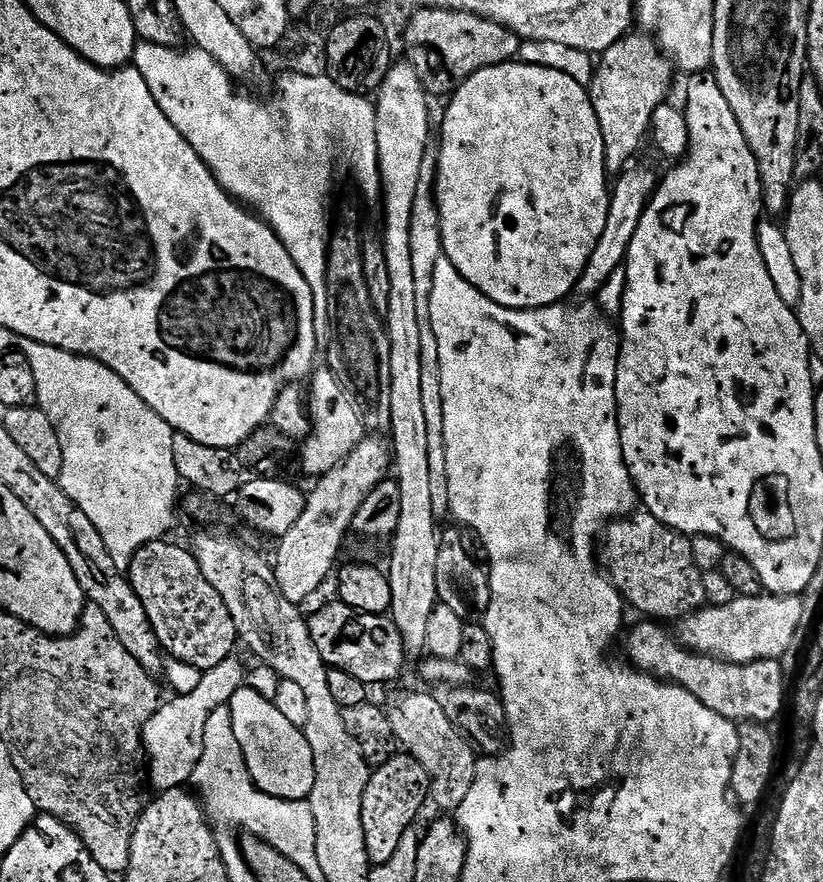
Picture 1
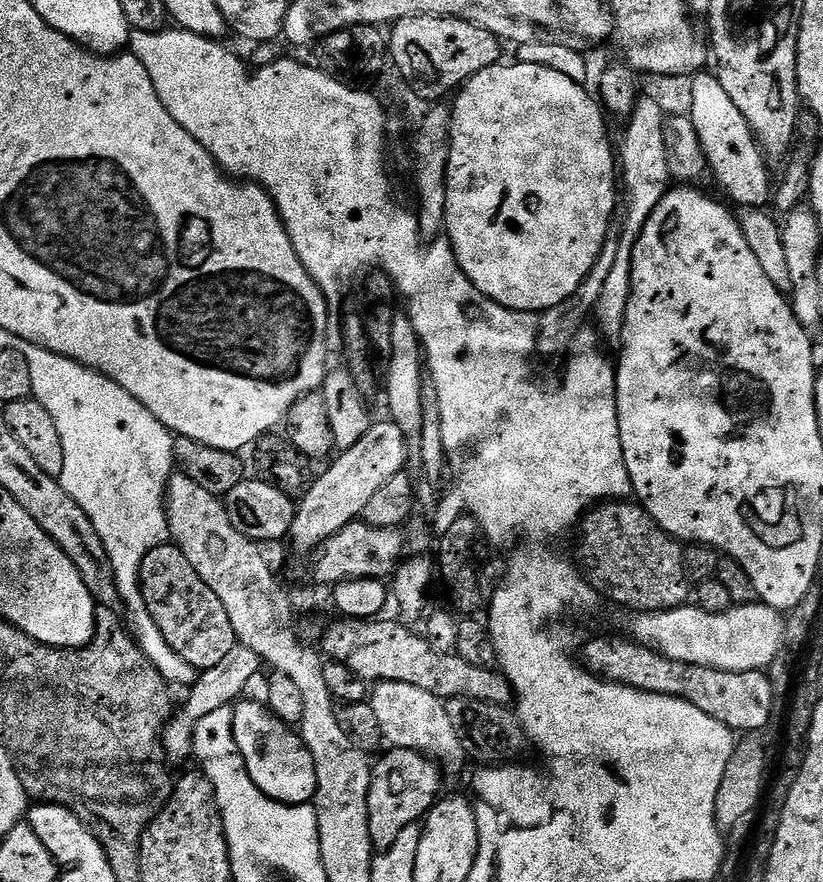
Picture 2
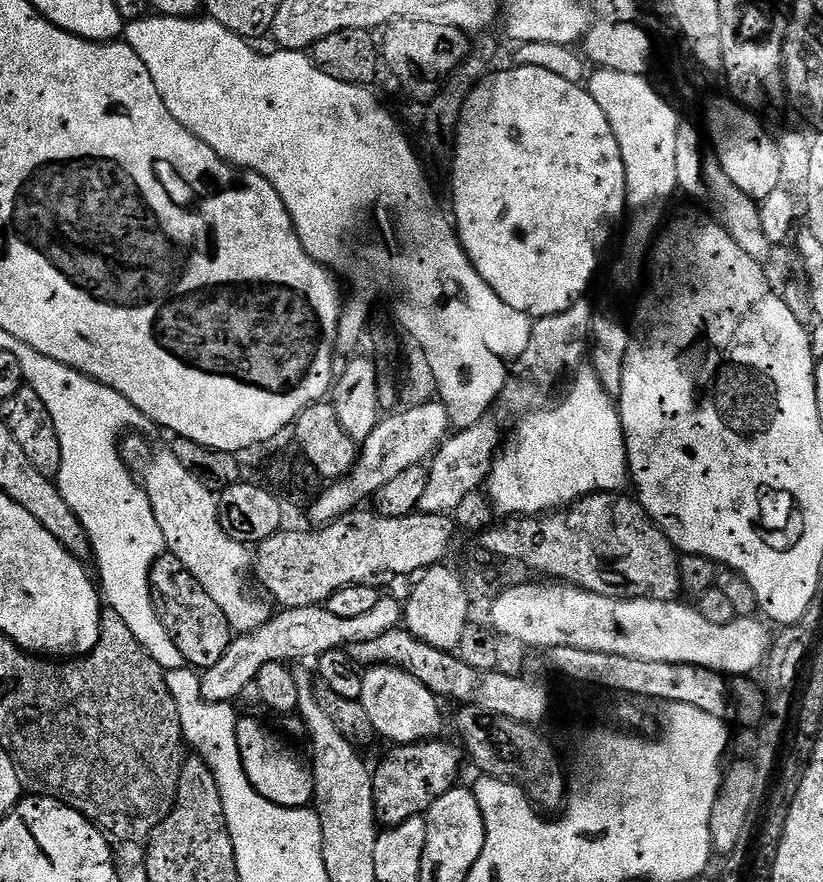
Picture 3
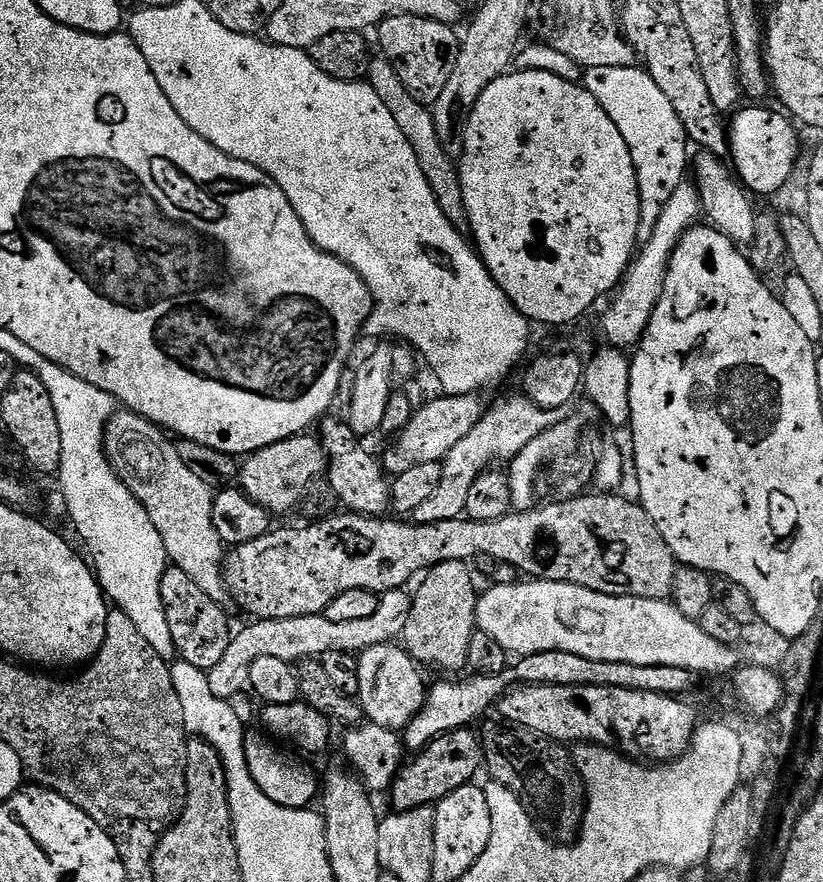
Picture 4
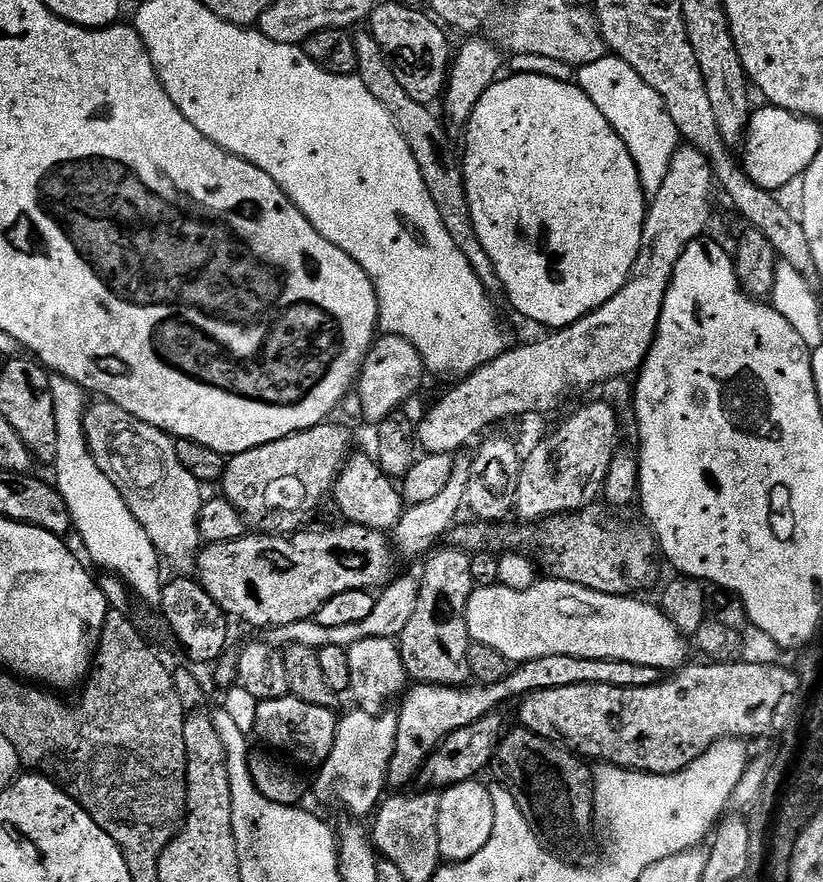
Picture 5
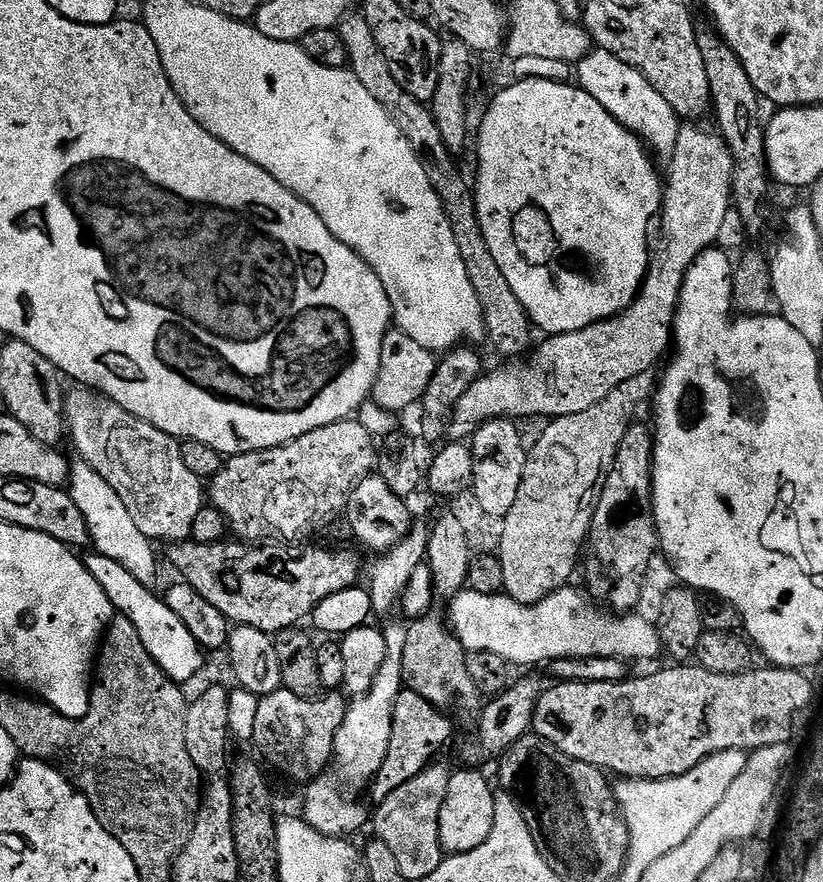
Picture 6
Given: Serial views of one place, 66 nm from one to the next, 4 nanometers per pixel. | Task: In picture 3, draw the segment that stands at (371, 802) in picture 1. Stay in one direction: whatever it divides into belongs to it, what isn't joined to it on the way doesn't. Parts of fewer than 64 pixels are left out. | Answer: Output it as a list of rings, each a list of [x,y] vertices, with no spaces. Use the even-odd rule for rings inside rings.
[[[421,742],[393,747],[392,753],[374,768],[372,789],[376,803],[376,819],[381,825],[396,828],[415,816],[424,816],[442,794],[457,787],[460,763],[466,756],[459,743]]]

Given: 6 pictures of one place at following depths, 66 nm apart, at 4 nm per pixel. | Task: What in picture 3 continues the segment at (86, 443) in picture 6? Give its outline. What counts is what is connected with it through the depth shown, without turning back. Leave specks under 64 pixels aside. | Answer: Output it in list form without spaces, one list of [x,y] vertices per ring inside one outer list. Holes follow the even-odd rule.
[[[140,434],[123,437],[120,457],[150,498],[165,549],[178,558],[194,578],[198,578],[202,590],[206,590],[206,594],[210,594],[222,609],[222,614],[226,614],[226,622],[230,622],[233,633],[253,632],[272,619],[274,612],[268,609],[269,601],[252,596],[252,588],[248,585],[248,576],[250,580],[254,572],[254,556],[249,545],[234,542],[234,538],[222,530],[217,493],[202,486],[202,482],[198,482],[198,478],[194,478],[178,458],[174,458],[171,447],[155,448]]]

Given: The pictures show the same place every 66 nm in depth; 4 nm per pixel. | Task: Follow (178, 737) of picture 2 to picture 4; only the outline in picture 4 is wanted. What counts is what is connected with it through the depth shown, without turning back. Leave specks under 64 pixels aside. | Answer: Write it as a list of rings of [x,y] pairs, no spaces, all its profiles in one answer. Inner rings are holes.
[[[404,588],[379,593],[380,601],[374,609],[374,614],[369,614],[366,618],[354,618],[351,622],[330,622],[330,618],[322,614],[248,622],[252,624],[246,625],[241,632],[239,629],[233,635],[230,646],[226,646],[226,654],[222,654],[218,666],[207,669],[210,690],[214,690],[218,698],[226,701],[241,695],[248,688],[250,666],[254,666],[258,658],[282,658],[289,662],[303,662],[318,658],[322,654],[330,654],[330,650],[359,654],[370,646],[393,643],[397,638],[403,637],[406,618],[410,618],[412,596],[406,593]]]

